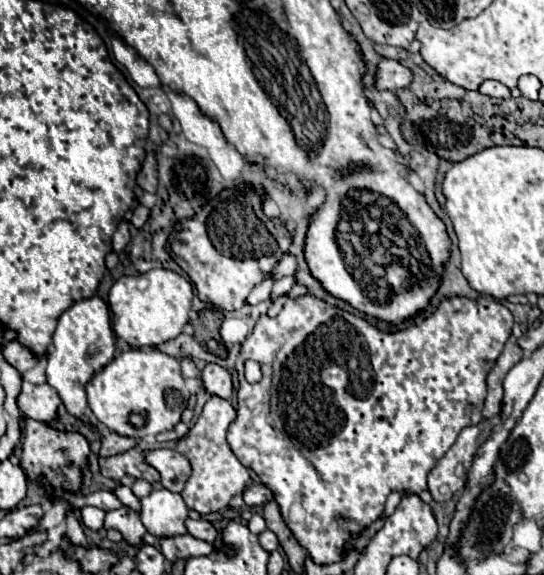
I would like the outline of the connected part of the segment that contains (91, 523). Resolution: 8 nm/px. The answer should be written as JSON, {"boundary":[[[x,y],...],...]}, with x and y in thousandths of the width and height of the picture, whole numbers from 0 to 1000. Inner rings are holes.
{"boundary":[[[154,880],[147,887],[147,897],[151,897],[151,908],[158,911],[158,918],[165,918],[169,925],[180,925],[191,911],[191,890],[184,883],[173,883],[173,880]]]}

